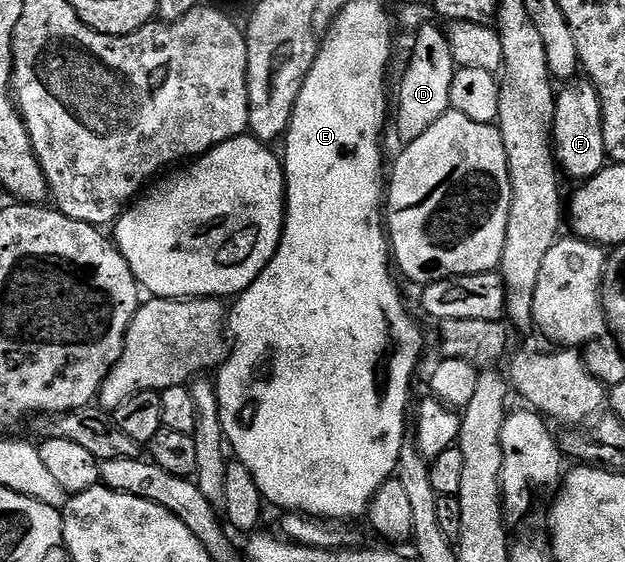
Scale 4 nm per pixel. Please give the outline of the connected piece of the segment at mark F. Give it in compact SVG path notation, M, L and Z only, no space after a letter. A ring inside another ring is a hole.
M571 79L555 94L555 118L551 121L550 134L553 138L554 157L557 165L564 174L577 179L578 182L587 181L597 175L609 163L605 151L605 131L603 130L603 108L601 99L595 90L595 84L586 79Z

